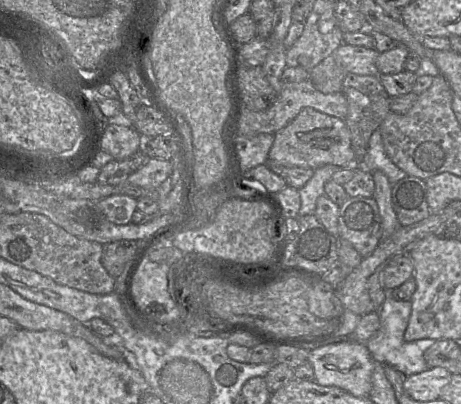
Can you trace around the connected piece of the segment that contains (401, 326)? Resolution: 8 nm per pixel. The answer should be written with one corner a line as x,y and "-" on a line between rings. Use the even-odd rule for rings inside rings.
388,293
378,313
380,317
380,329
365,343
373,360
376,363
392,366
406,377
421,373
429,368
424,360
424,352
435,340
428,338
412,342
404,340
404,333
411,315
411,301
396,300

